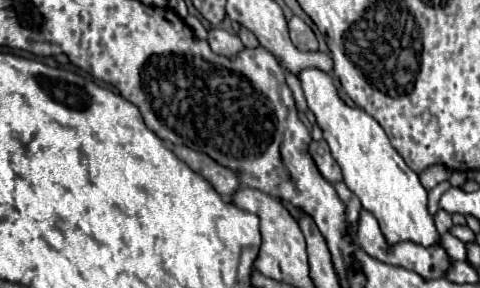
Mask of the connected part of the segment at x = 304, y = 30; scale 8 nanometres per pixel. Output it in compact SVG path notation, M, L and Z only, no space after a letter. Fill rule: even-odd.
M293 16L289 20L289 34L291 34L291 40L293 44L299 48L299 50L305 50L305 52L311 52L311 50L317 50L317 38L313 34L313 30L297 16Z

